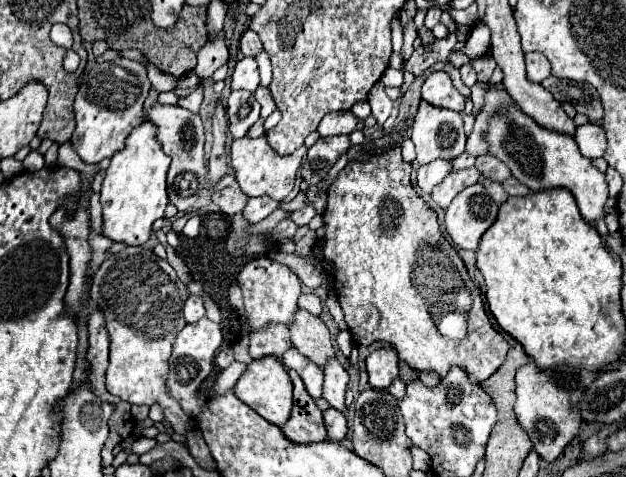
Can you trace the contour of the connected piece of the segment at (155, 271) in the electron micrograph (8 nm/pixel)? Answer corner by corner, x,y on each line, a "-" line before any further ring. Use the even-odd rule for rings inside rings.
125,247
103,261
93,275
91,299
105,315
109,333
109,367
105,387
131,405
159,405
175,433
185,433
189,417
169,395
169,357
177,333
185,327
183,303
187,289
173,267
147,247

